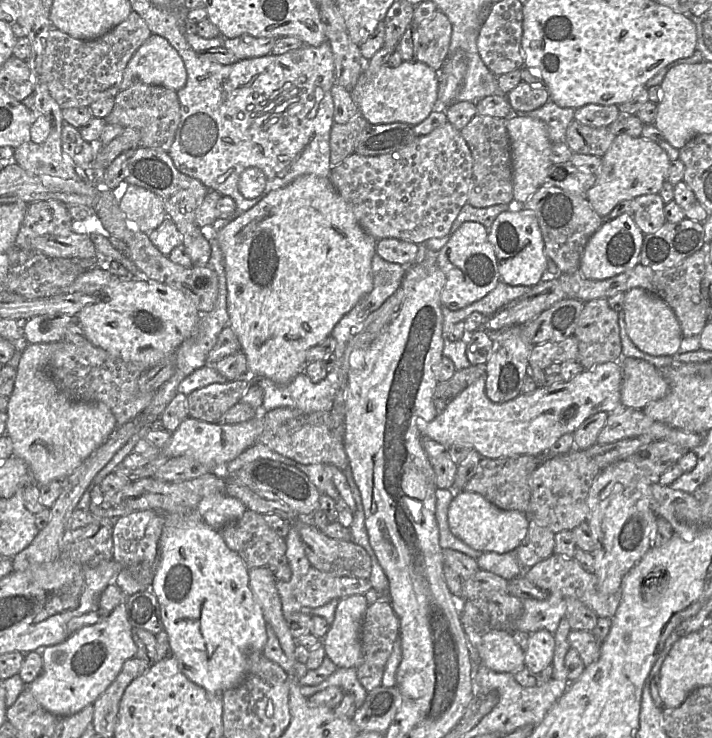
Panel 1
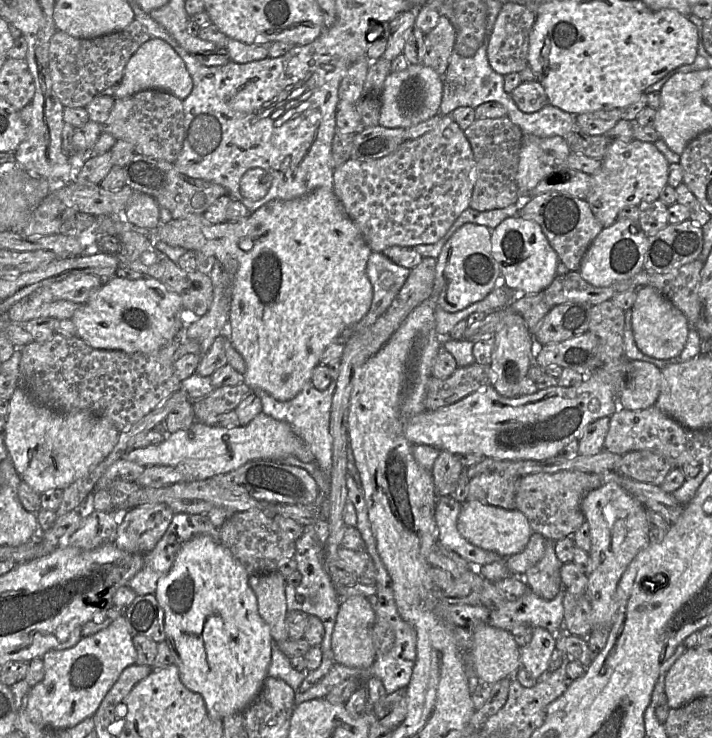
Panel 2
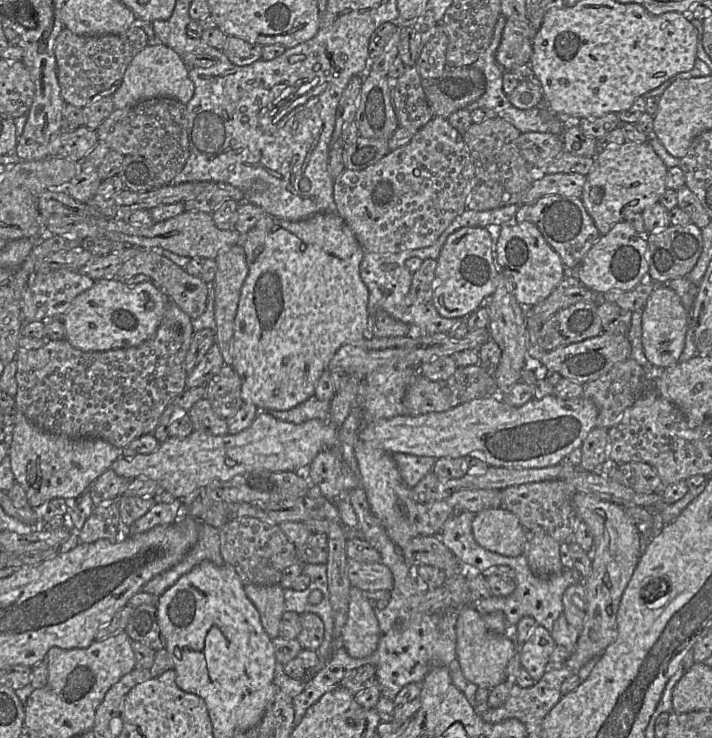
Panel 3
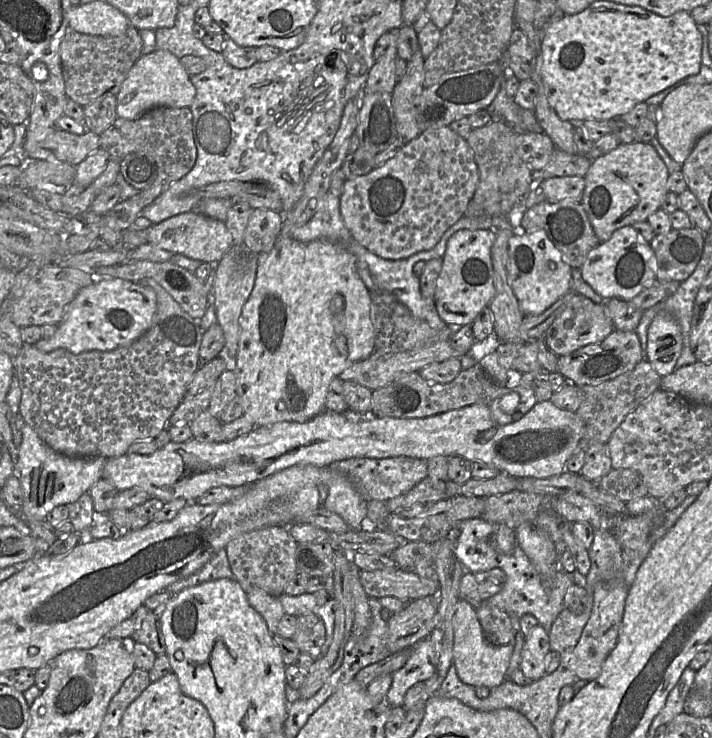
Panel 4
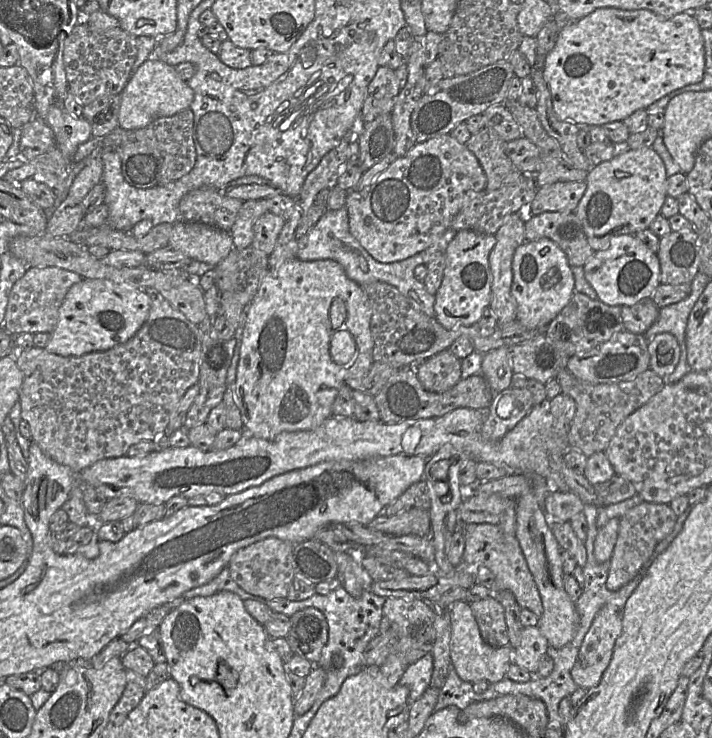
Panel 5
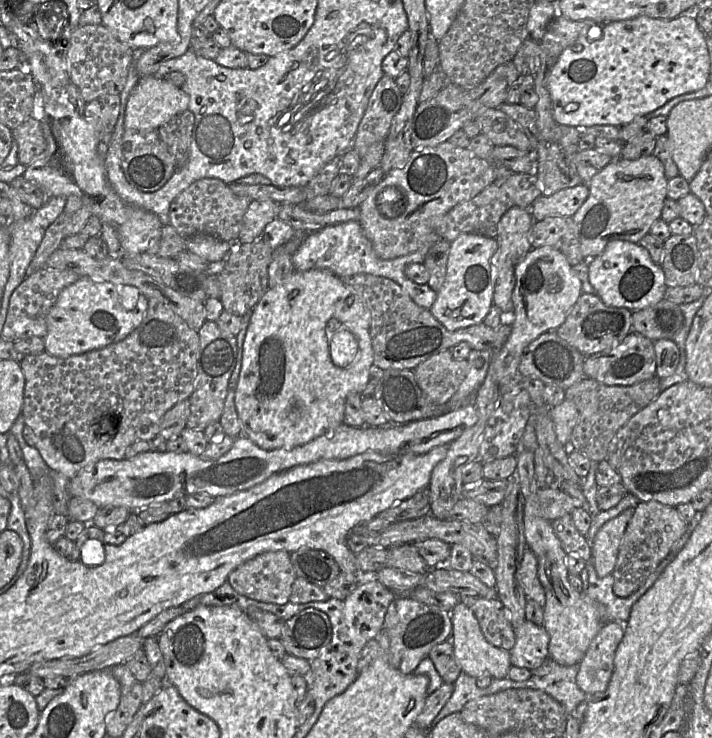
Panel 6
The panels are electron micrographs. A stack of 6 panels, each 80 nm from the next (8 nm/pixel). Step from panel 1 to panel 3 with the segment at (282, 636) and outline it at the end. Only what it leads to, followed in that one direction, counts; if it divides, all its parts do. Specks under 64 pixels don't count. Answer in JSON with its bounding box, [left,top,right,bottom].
[245,584,285,639]

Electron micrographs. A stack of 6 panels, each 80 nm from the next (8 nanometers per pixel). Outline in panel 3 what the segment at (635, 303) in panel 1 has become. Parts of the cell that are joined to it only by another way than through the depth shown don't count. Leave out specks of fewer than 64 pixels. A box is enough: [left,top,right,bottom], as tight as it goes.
[642,283,691,369]

